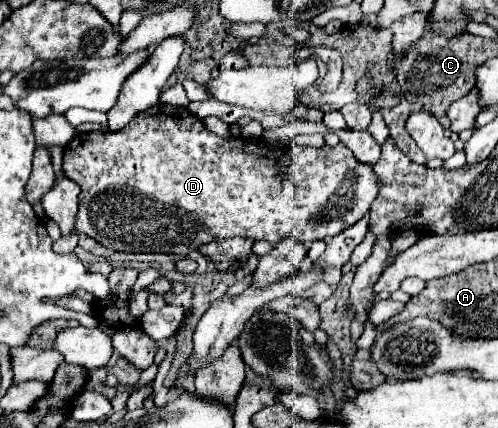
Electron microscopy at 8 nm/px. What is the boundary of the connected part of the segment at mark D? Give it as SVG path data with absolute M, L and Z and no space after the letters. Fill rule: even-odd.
M157 104L149 108L147 112L141 112L139 116L133 118L133 122L119 130L119 132L87 132L87 134L77 134L67 146L63 154L63 170L69 180L79 184L79 212L77 212L77 230L91 236L105 248L117 250L117 252L161 252L161 254L179 254L187 256L193 250L199 250L203 244L209 244L213 240L225 240L233 236L243 236L243 238L253 238L253 240L267 240L269 244L277 244L279 240L293 238L303 244L315 242L315 240L327 240L361 220L369 212L369 204L375 200L379 192L377 176L369 164L361 164L353 158L351 150L345 148L343 144L337 146L323 146L323 148L309 148L309 146L295 146L295 148L277 148L271 144L259 144L265 142L261 136L259 138L243 138L237 136L233 140L225 140L217 136L215 132L207 130L205 124L193 116L187 108L177 108L169 104ZM279 174L287 174L285 180L279 178Z

